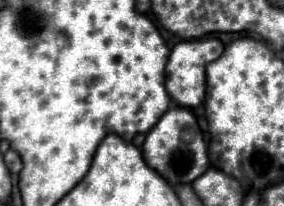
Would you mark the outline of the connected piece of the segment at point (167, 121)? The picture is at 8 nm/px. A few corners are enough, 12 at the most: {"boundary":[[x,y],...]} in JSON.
{"boundary":[[182,106],[148,132],[146,162],[172,186],[208,170],[202,130]]}

